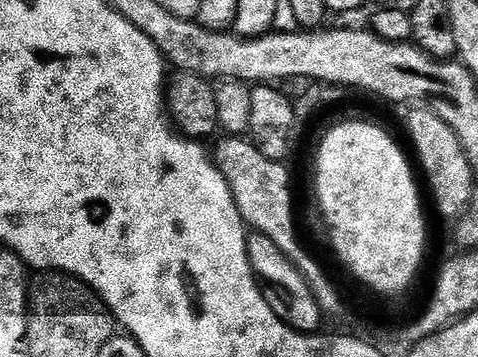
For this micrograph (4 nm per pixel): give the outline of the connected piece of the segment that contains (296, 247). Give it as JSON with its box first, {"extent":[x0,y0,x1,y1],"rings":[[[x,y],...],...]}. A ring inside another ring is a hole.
{"extent":[216,135,325,279],"rings":[[[241,135],[224,136],[216,154],[237,200],[242,219],[247,225],[272,238],[281,252],[289,256],[293,264],[301,270],[305,279],[318,276],[325,265],[320,260],[317,261],[298,240],[292,174],[287,166],[276,161],[279,159],[266,155],[253,139]]]}

